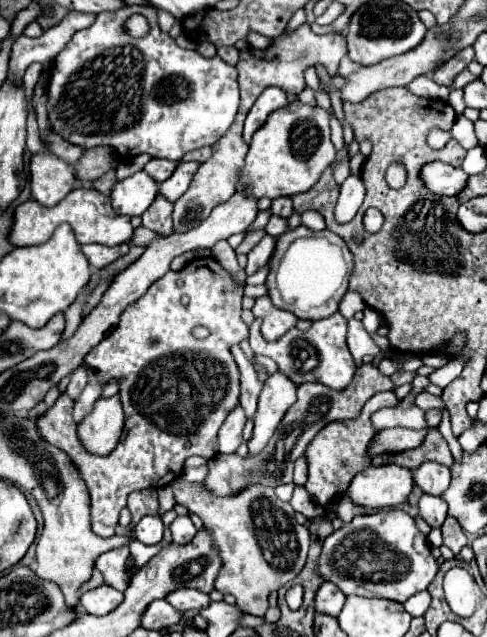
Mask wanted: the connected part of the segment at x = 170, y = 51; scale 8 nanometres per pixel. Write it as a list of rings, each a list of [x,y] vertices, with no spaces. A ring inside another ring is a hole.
[[[123,5],[123,9],[117,9],[117,13],[99,13],[97,15],[97,21],[83,29],[83,31],[77,31],[71,41],[65,45],[65,49],[55,57],[53,61],[53,71],[51,71],[53,79],[49,81],[49,89],[47,89],[47,113],[49,113],[49,121],[51,121],[51,129],[61,135],[63,139],[67,139],[69,143],[75,143],[75,145],[81,145],[85,149],[91,149],[91,147],[97,147],[97,145],[111,145],[117,149],[117,153],[121,157],[135,157],[135,155],[141,155],[141,153],[149,153],[151,157],[159,157],[159,159],[169,159],[169,161],[181,161],[181,157],[187,153],[187,151],[193,151],[193,149],[199,149],[199,147],[205,147],[205,145],[215,145],[225,133],[227,129],[231,127],[235,115],[237,115],[237,107],[239,107],[239,87],[237,87],[237,69],[227,65],[219,55],[211,57],[211,59],[205,59],[203,55],[199,55],[197,51],[187,51],[187,49],[181,49],[167,33],[163,33],[157,25],[157,9],[153,5]],[[133,13],[141,13],[149,19],[149,25],[151,25],[151,31],[147,33],[147,37],[143,39],[133,39],[129,35],[123,33],[123,21],[133,15]]]

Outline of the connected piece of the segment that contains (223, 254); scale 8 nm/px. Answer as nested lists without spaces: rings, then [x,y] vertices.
[[[221,240],[217,242],[211,249],[212,257],[214,257],[233,277],[239,285],[245,285],[245,271],[237,265],[237,259],[235,259],[235,251],[229,247],[227,240]]]

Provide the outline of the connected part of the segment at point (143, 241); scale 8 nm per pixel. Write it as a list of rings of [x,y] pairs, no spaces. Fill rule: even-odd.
[[[143,225],[141,227],[137,227],[135,231],[133,231],[133,237],[129,239],[133,245],[139,245],[139,247],[145,247],[145,245],[151,245],[151,239],[157,239],[159,235],[155,235],[155,233],[151,233],[149,229],[143,229]]]

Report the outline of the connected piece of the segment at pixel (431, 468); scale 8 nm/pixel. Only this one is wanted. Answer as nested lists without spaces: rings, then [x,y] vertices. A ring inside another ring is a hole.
[[[429,461],[429,463],[423,463],[421,467],[415,469],[413,479],[415,479],[415,485],[423,489],[423,493],[441,495],[449,487],[451,473],[449,473],[449,467]]]

